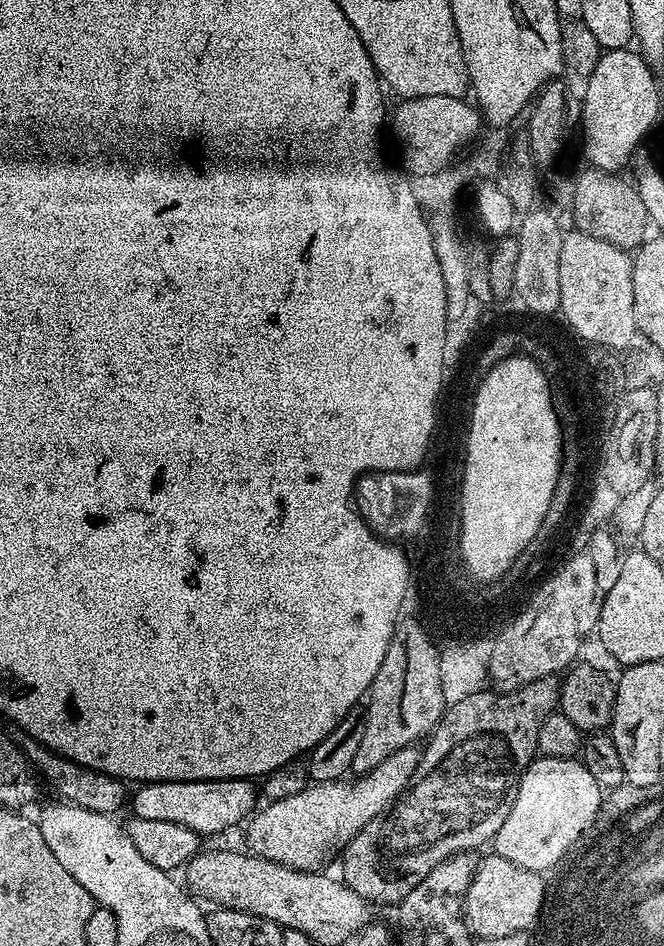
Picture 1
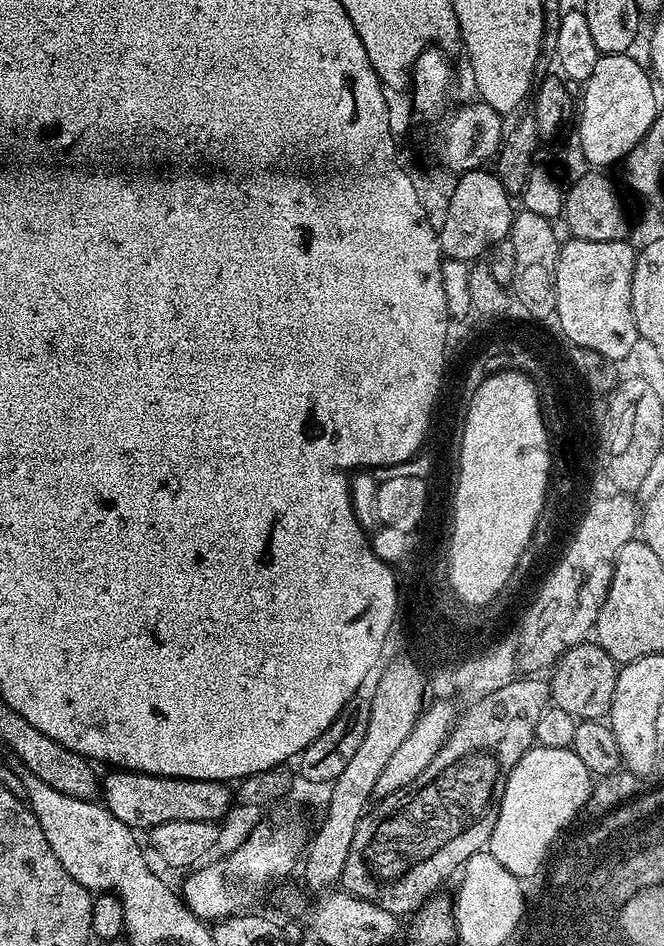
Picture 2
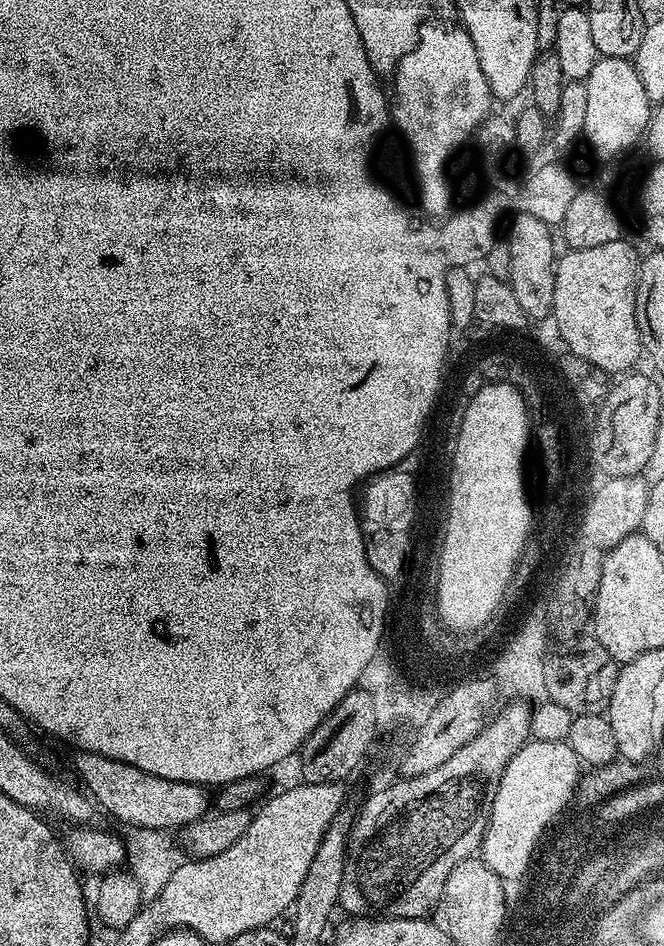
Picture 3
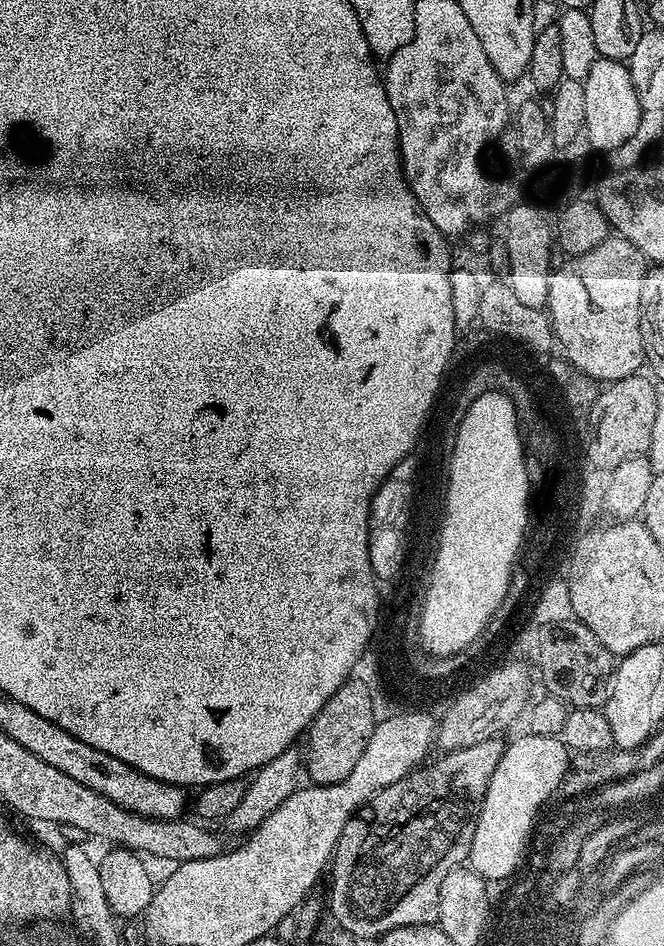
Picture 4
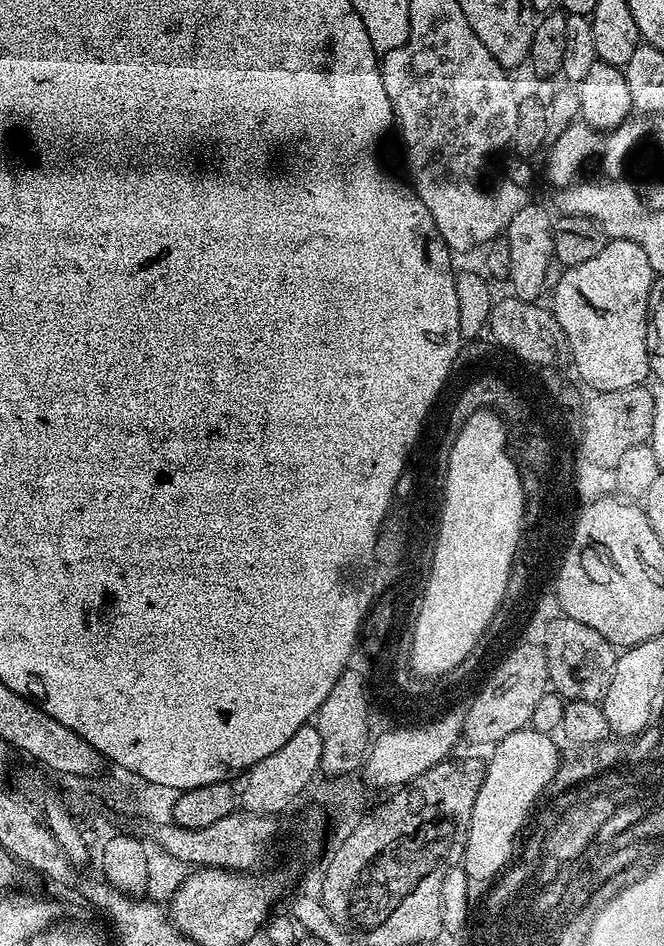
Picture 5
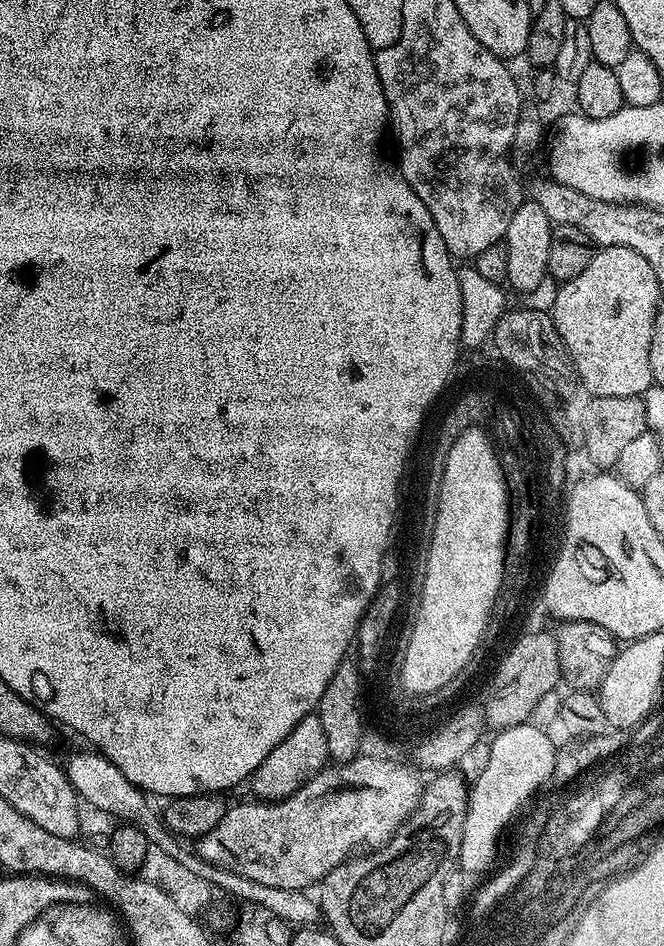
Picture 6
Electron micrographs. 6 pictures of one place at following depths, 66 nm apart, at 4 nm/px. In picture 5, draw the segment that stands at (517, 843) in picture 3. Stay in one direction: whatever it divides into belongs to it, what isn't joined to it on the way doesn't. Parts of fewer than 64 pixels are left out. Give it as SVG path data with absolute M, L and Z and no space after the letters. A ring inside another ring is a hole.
M529 726L502 738L491 749L492 757L486 760L484 781L478 790L478 798L474 798L474 810L471 814L473 817L472 836L464 849L463 875L469 881L470 879L491 881L505 871L505 857L508 856L509 849L512 847L512 836L520 827L521 821L526 819L525 812L528 811L532 797L536 796L537 790L551 785L555 771L558 770L562 752L561 749L556 749L556 744L552 739L549 733L536 732Z

